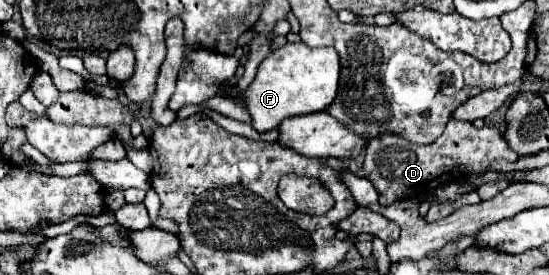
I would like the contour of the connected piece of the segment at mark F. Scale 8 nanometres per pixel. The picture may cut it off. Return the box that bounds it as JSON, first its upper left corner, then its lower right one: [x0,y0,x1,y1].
[243,42,339,132]

